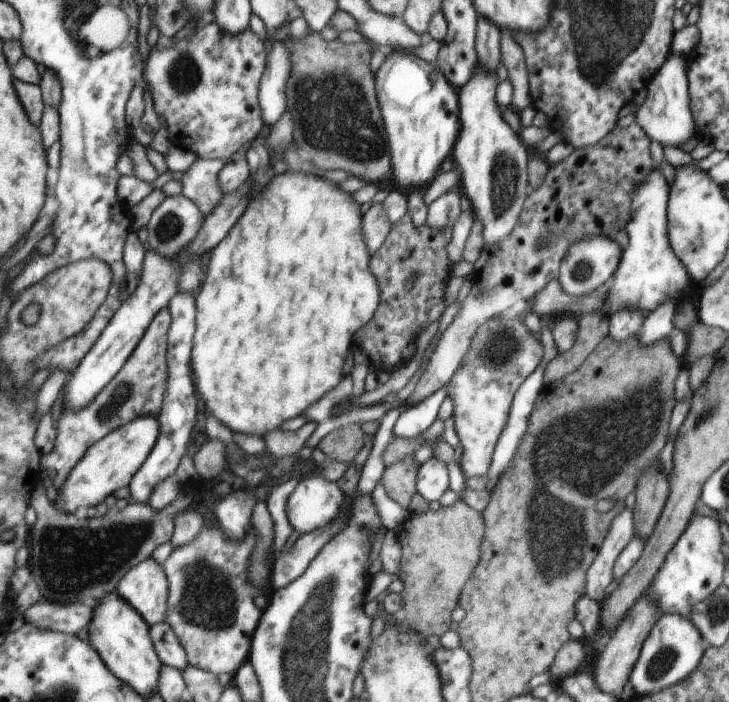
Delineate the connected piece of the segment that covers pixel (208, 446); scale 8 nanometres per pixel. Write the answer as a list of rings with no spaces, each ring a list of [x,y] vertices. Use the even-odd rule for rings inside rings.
[[[206,438],[200,449],[193,457],[194,470],[204,479],[214,481],[227,468],[223,460],[224,444],[215,438]]]

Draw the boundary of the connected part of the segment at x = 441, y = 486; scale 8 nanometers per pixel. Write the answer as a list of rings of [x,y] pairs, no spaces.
[[[430,457],[417,467],[417,492],[427,502],[438,500],[448,489],[445,463]]]

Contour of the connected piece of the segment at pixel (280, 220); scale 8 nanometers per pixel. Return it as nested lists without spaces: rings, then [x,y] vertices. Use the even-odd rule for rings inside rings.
[[[275,171],[269,182],[254,196],[228,233],[208,253],[205,260],[205,280],[196,296],[197,330],[194,338],[192,367],[196,376],[198,392],[204,399],[205,408],[219,420],[225,422],[233,432],[263,432],[277,428],[283,420],[301,415],[304,408],[321,398],[339,382],[339,370],[345,350],[351,342],[351,334],[357,333],[367,324],[378,305],[379,287],[369,266],[369,256],[361,236],[361,214],[359,206],[347,192],[341,192],[333,182],[305,174],[303,171]]]

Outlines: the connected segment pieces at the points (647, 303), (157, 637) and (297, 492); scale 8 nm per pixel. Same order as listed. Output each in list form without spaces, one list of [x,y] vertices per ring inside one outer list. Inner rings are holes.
[[[653,169],[652,173],[648,174],[648,177],[644,178],[642,183],[638,184],[638,187],[632,192],[631,200],[631,217],[629,217],[627,224],[628,243],[623,249],[623,257],[617,272],[613,275],[613,282],[608,286],[606,296],[607,312],[603,311],[607,315],[613,312],[615,309],[622,309],[623,307],[635,307],[641,309],[646,316],[667,297],[671,297],[674,300],[674,306],[683,301],[685,293],[682,290],[687,286],[688,273],[681,264],[680,259],[675,258],[672,247],[667,244],[668,242],[668,217],[667,217],[667,202],[668,202],[668,184],[665,182],[665,178],[658,169]]]
[[[163,621],[151,627],[152,639],[156,643],[157,654],[165,665],[178,668],[181,672],[187,666],[187,653],[173,627]]]
[[[306,477],[289,495],[285,512],[289,524],[300,534],[319,532],[336,519],[345,502],[346,496],[333,481]]]

